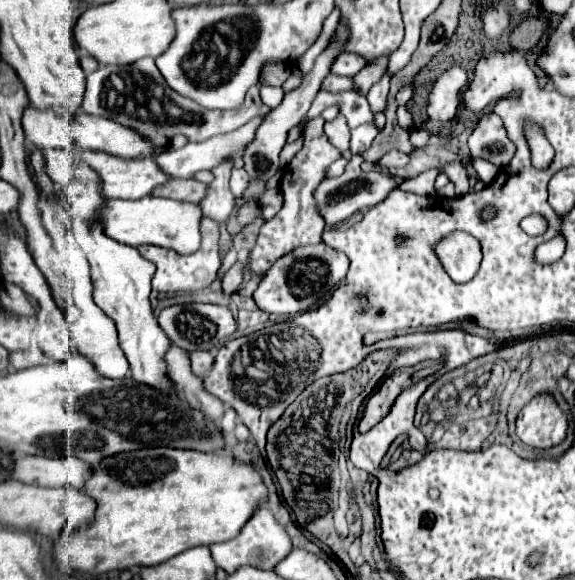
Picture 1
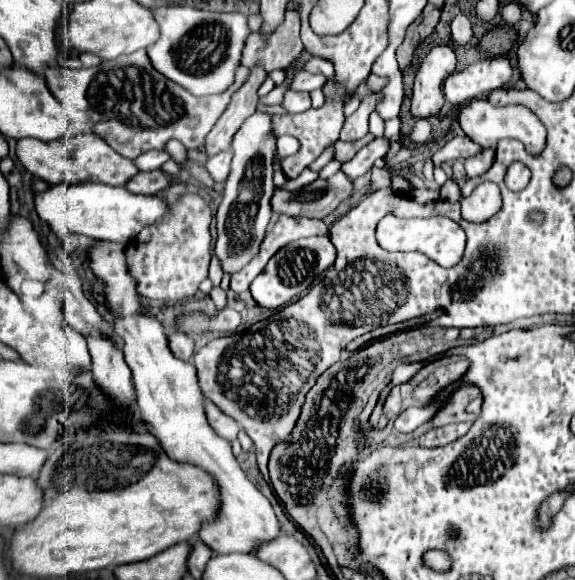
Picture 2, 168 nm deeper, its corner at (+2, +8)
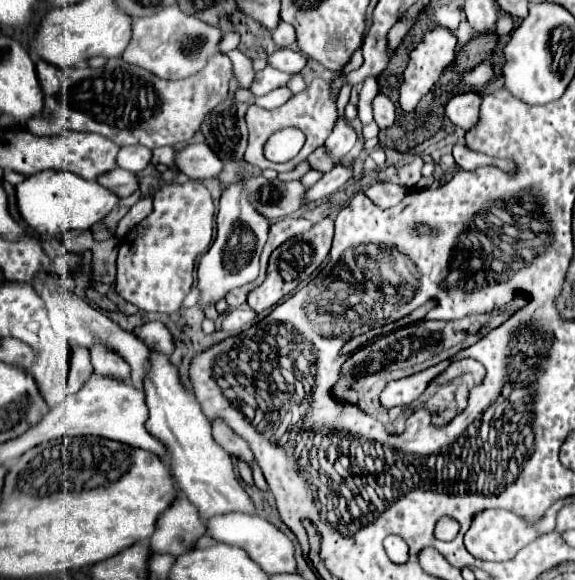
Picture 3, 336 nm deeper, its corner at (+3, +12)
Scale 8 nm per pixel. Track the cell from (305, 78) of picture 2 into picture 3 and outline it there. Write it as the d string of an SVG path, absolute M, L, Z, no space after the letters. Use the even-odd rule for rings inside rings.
M267 66L263 72L259 72L259 74L255 76L255 82L253 82L253 86L251 86L251 92L253 92L255 96L269 94L269 92L275 90L275 88L287 86L291 78L293 78L291 74L281 72L281 70L277 70L277 68L273 68L273 66Z

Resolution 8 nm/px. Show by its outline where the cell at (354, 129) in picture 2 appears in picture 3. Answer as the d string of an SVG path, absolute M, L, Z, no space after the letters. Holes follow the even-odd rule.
M341 118L335 124L331 136L327 138L325 148L329 150L331 156L345 158L345 154L355 146L355 142L357 142L357 130L353 128L353 124L347 118Z

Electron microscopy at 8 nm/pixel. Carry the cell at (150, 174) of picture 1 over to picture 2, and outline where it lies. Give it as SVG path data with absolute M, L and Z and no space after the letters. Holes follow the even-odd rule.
M78 134L74 138L60 138L54 142L42 142L38 138L22 138L16 144L16 156L22 166L36 178L48 184L76 184L76 182L102 182L110 186L124 186L138 170L132 160L120 156L96 134Z

